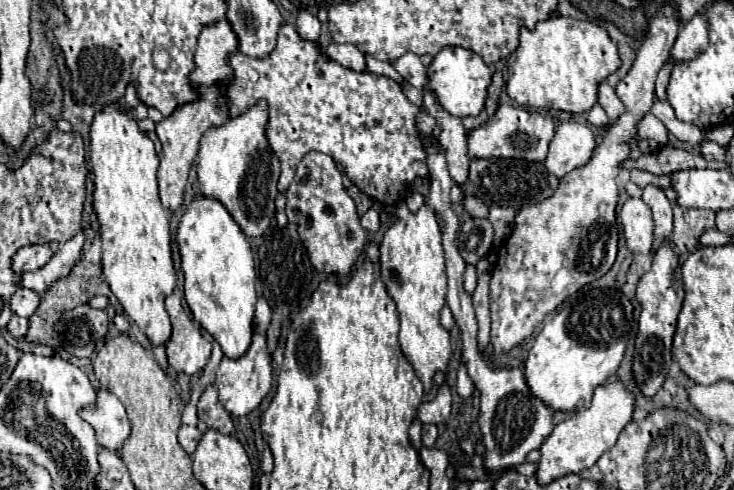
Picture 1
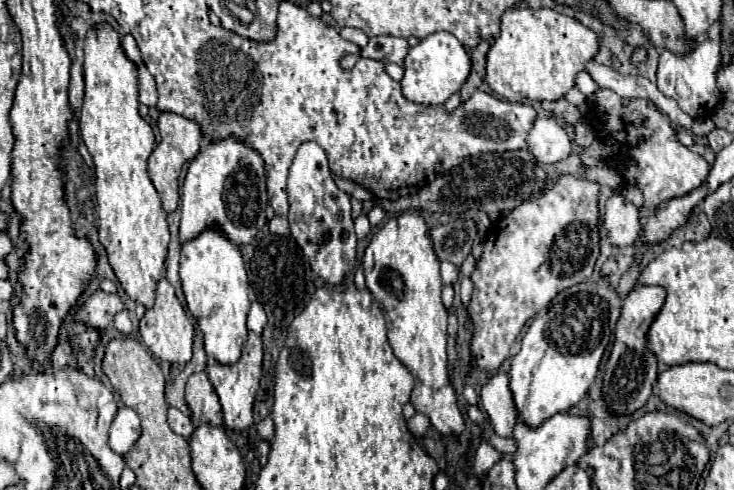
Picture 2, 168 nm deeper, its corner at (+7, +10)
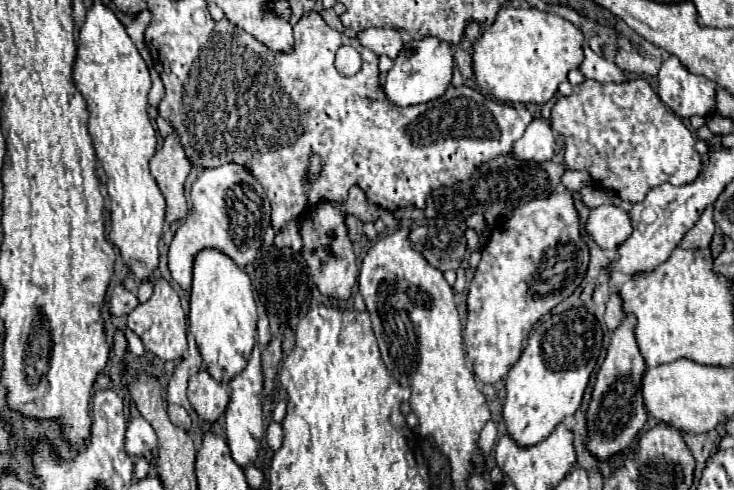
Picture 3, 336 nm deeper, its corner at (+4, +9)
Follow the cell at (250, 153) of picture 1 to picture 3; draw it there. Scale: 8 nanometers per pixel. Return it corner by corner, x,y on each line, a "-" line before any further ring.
238,163
204,169
192,183
190,199
192,209
188,211
186,221
178,227
168,251
168,267
172,279
186,293
190,291
192,261
198,251
206,247
220,249
222,253
232,257
238,267
244,269
254,261
262,243
262,233
270,225
270,201
264,187
244,165

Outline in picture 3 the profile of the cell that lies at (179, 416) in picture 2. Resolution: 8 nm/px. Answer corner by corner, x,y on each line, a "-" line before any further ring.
168,405
168,417
170,417
170,421
176,425
176,427
182,427
182,429
190,429
190,425
192,425
192,421
190,421
190,415
186,413
186,409
184,407
180,407
180,405

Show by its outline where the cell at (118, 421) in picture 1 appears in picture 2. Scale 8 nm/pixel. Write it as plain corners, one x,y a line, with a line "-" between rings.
121,408
109,430
109,446
113,452
125,456
141,436
141,420
131,408

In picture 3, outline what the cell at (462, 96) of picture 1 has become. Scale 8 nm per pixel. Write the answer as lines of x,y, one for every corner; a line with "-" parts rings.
424,37
420,41
410,41
402,47
400,55
394,59
394,67
386,73
386,79
382,83
384,93
394,105
402,107
434,101
442,97
450,87
454,65
456,65
454,53
448,41
440,41
438,37

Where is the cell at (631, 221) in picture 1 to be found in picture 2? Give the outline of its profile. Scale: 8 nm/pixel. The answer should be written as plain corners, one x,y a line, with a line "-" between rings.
613,194
605,202
603,228
607,228
607,240
613,246
631,246
639,238
639,208
635,208
623,194

